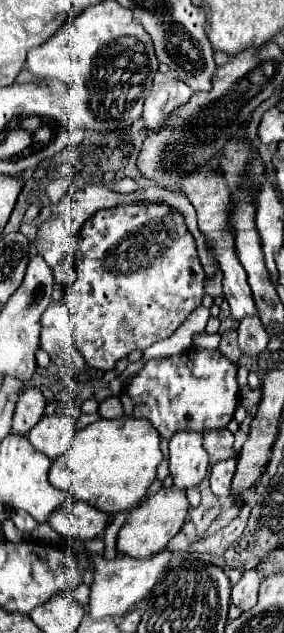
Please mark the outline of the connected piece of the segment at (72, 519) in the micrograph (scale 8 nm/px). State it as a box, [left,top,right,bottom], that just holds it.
[50,500,110,542]

